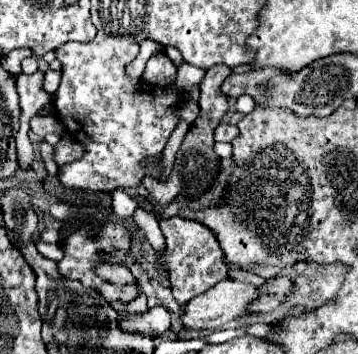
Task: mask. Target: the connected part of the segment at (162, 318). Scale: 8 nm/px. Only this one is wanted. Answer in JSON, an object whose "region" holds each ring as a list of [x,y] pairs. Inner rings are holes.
{"region":[[[153,307],[145,315],[119,319],[119,325],[125,333],[139,333],[139,335],[157,337],[171,327],[171,315],[163,307]]]}

